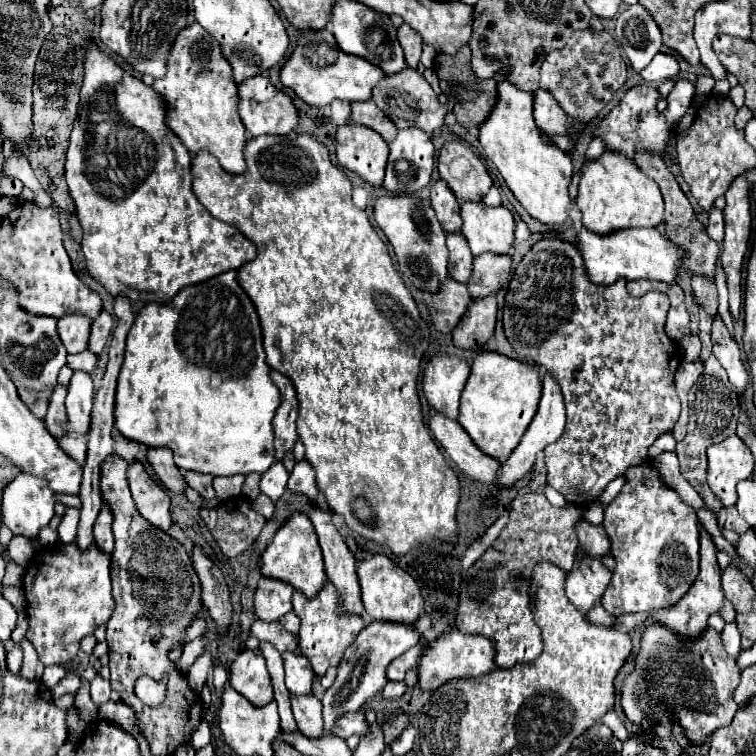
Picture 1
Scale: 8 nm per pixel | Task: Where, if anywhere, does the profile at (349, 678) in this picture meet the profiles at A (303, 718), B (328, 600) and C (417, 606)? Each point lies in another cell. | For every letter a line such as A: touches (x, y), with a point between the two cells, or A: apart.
A: touches (322, 717)
B: touches (350, 645)
C: touches (393, 622)

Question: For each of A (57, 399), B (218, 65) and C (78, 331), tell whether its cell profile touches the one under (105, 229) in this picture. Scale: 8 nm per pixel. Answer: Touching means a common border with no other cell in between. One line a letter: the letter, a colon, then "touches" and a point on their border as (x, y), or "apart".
A: apart
B: touches (167, 121)
C: apart

